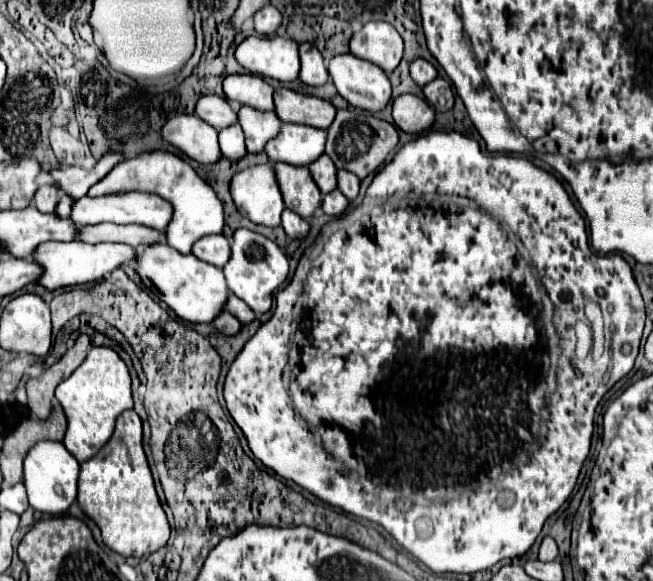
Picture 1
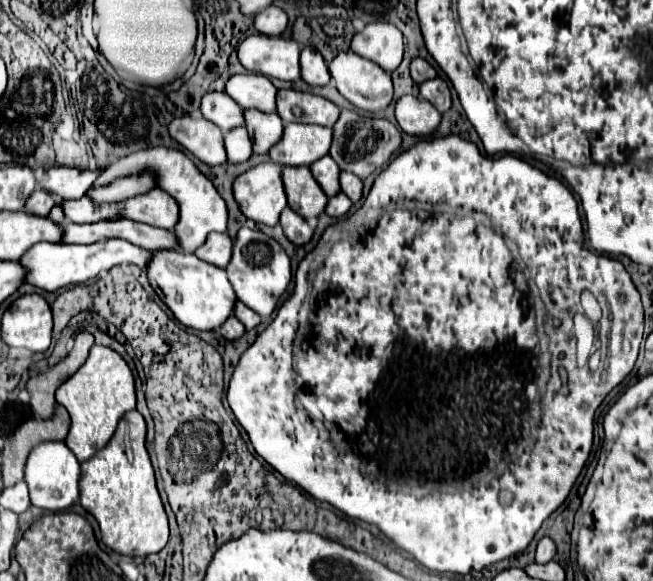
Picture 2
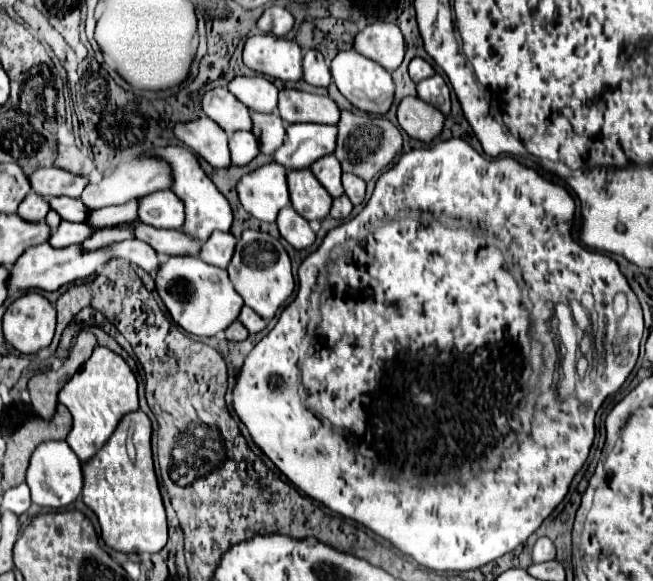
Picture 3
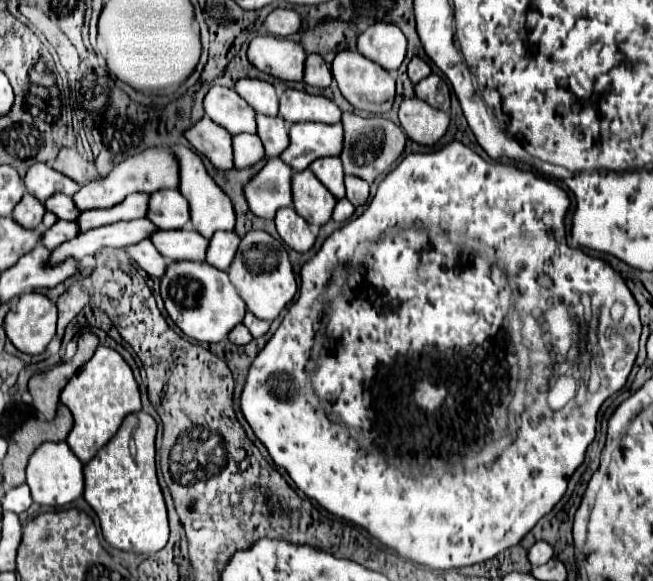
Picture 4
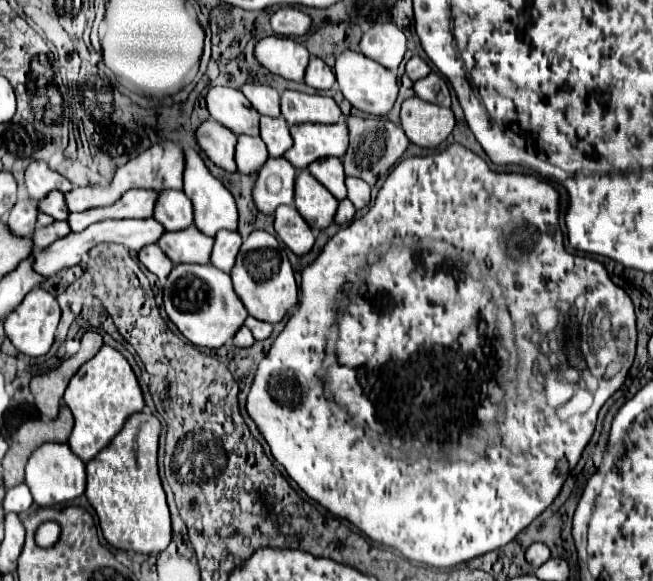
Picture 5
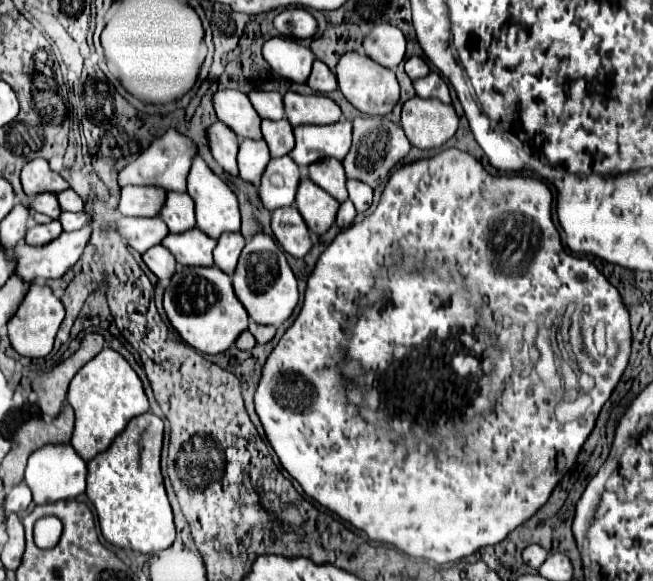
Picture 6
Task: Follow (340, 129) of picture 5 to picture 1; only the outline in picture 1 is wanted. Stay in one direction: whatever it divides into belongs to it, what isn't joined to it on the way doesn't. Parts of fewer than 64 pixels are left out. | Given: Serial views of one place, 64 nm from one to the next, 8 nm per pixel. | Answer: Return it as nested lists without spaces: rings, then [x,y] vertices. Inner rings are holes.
[[[284,124],[280,134],[266,144],[266,154],[272,164],[286,162],[294,166],[308,166],[324,154],[326,130],[312,126]]]

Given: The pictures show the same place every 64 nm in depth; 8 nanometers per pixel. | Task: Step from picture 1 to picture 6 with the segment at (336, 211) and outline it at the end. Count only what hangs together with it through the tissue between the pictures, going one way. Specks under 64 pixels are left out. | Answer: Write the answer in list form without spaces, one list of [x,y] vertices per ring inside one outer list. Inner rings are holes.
[[[350,200],[342,202],[342,204],[340,204],[340,210],[338,210],[338,214],[336,214],[336,224],[344,230],[344,228],[348,228],[348,226],[354,222],[354,218],[356,218],[356,208],[354,208],[354,204],[352,204]]]

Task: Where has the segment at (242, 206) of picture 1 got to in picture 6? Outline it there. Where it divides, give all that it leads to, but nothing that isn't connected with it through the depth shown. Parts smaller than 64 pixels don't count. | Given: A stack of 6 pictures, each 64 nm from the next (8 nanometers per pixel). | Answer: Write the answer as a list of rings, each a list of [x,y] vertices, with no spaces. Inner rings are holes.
[[[290,156],[270,160],[268,168],[262,174],[262,184],[258,188],[262,204],[268,210],[292,206],[300,184],[300,176],[300,168],[294,164]]]

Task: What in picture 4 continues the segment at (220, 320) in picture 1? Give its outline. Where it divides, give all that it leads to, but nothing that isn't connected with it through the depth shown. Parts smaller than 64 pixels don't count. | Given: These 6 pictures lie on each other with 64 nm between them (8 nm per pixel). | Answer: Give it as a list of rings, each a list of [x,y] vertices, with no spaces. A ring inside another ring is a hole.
[[[240,324],[240,326],[236,326],[236,328],[230,332],[228,340],[234,342],[234,344],[238,344],[238,346],[242,346],[242,344],[248,344],[248,342],[252,340],[252,334],[250,334],[250,330],[246,330],[244,324]]]

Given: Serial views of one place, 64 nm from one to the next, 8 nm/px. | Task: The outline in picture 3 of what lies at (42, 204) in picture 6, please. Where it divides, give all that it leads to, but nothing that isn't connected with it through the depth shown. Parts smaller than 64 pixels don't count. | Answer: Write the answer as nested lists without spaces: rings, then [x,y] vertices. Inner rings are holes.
[[[58,196],[58,198],[50,198],[48,204],[52,210],[56,210],[60,214],[62,220],[68,220],[68,222],[84,222],[86,220],[86,206],[82,202],[78,202],[76,198]]]

